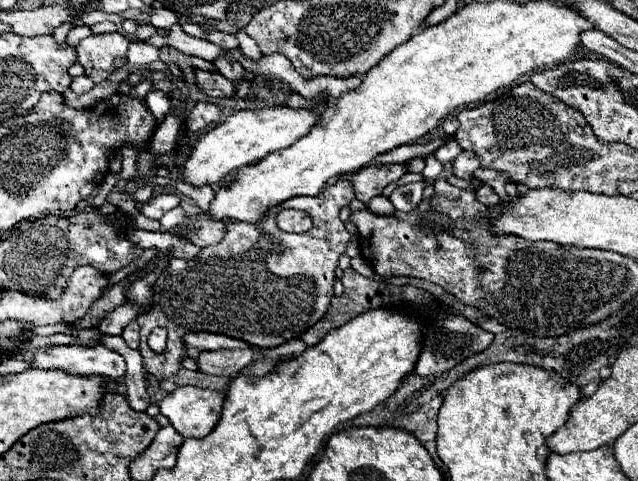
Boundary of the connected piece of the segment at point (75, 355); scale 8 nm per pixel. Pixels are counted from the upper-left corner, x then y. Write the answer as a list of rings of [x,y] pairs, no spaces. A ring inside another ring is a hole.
[[[69,344],[37,350],[33,354],[31,368],[65,370],[73,376],[105,376],[117,382],[125,374],[125,360],[119,352],[101,344],[95,348]]]

